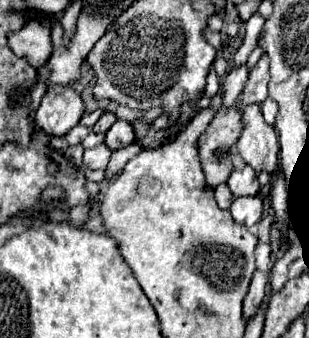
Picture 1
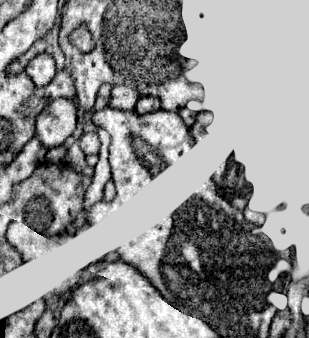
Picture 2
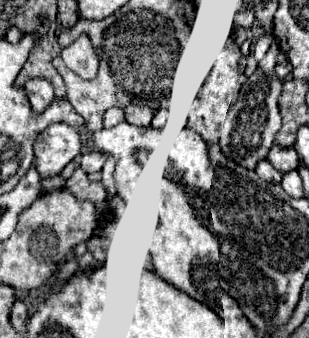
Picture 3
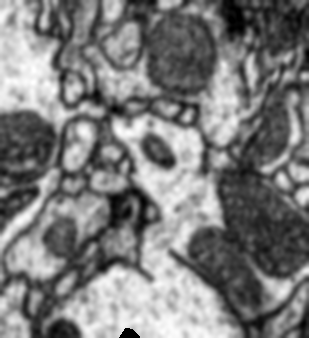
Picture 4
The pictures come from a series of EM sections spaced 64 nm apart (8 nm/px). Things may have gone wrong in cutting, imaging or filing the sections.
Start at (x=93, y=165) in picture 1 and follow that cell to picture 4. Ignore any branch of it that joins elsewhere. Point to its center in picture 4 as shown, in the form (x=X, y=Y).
(x=109, y=154)

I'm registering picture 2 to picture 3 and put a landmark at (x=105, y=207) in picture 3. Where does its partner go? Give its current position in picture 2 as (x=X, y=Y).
(x=99, y=188)

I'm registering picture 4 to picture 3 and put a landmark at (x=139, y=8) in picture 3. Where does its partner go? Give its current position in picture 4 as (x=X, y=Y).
(x=186, y=9)

